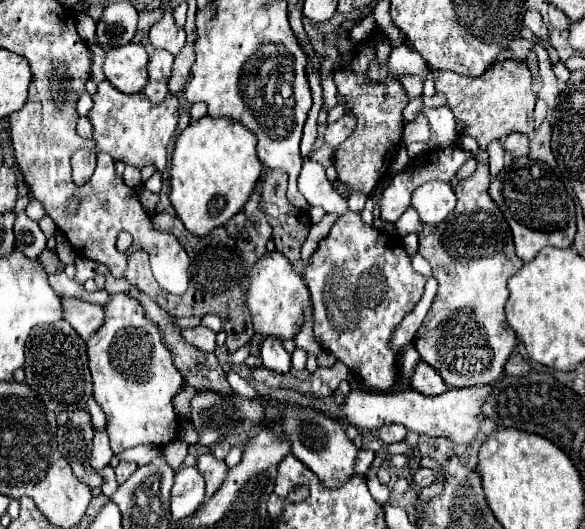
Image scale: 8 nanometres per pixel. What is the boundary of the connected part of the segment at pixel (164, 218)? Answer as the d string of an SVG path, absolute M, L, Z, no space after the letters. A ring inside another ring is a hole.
M262 179L258 181L258 187L254 189L252 197L244 205L246 229L244 229L244 233L240 233L234 239L218 239L218 229L216 229L214 239L212 239L212 235L206 235L206 237L192 235L190 231L186 231L182 221L176 215L170 215L170 213L158 213L154 217L154 229L156 231L168 231L174 237L178 237L178 241L182 241L182 245L186 247L186 251L190 255L190 261L192 261L190 263L190 277L192 277L192 281L190 281L184 295L170 295L170 293L160 289L160 285L156 283L156 279L154 279L154 275L150 271L148 253L144 249L136 249L128 257L128 265L126 265L126 271L124 271L124 279L128 283L132 283L140 291L144 291L168 315L172 315L176 319L190 317L190 315L204 317L208 313L218 315L222 319L224 331L228 335L228 339L226 339L228 351L244 347L254 337L250 313L248 313L248 307L244 305L244 277L248 275L248 269L252 267L252 261L256 261L256 257L262 257L266 253L266 241L272 235L272 229L270 229L270 225L266 221L266 215L260 209L260 191L262 191Z

